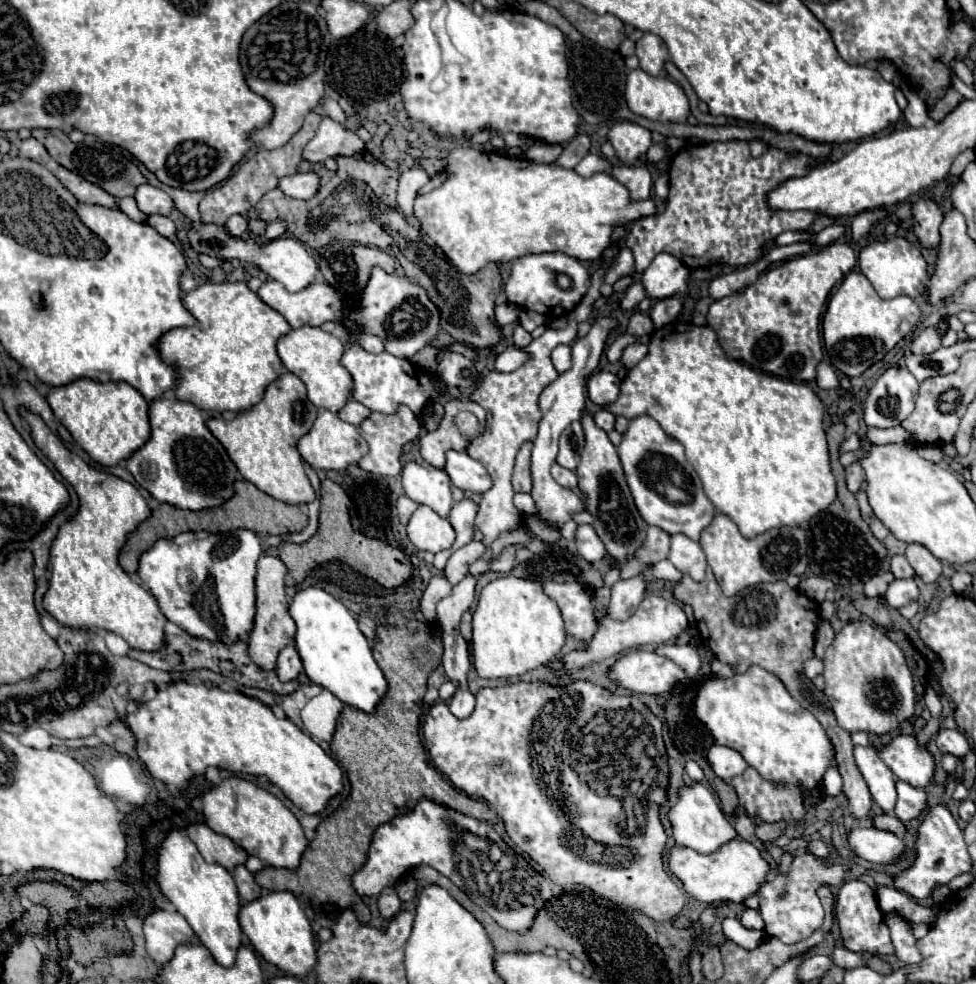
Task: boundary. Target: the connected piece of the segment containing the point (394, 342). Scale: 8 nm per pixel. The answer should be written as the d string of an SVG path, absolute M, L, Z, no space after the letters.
M373 269L369 285L361 291L359 303L351 309L351 317L363 327L365 333L381 337L385 341L387 353L405 359L411 359L439 331L439 313L429 301L425 289L413 285L405 277L399 277L397 273L389 275L383 269Z

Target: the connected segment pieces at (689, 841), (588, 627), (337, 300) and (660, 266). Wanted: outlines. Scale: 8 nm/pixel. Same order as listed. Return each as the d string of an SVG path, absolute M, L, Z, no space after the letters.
M703 783L687 785L685 789L681 789L677 805L669 811L669 821L673 825L673 837L675 837L677 845L689 847L701 855L711 855L711 853L719 851L721 845L737 839L737 831L725 819L719 803L715 805L713 793Z
M545 583L543 591L557 603L567 635L579 641L591 641L599 623L593 613L591 599L595 595L593 587L583 583Z
M269 279L265 281L259 291L257 291L259 299L263 303L267 303L269 307L273 307L275 311L279 311L293 329L303 327L303 325L311 325L311 327L319 327L325 321L339 321L343 317L343 305L341 305L341 293L337 293L335 289L329 289L329 285L321 283L313 283L309 285L309 289L303 289L301 293L289 293L281 283Z
M659 253L653 263L645 269L641 277L647 295L653 299L673 297L675 293L683 293L689 281L689 269L673 255Z

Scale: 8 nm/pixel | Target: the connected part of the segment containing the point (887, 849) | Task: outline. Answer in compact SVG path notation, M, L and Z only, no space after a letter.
M875 827L853 829L849 833L849 845L859 857L877 865L895 863L905 853L905 843L897 835L889 831L879 831Z

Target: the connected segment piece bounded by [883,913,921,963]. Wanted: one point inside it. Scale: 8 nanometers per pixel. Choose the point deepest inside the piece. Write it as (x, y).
(905, 949)

